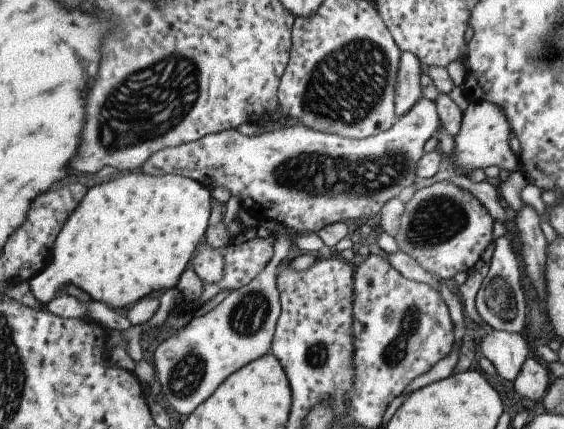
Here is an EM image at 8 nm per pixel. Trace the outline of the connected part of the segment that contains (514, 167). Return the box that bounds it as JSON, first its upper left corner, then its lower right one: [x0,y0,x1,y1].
[442,100,521,175]

